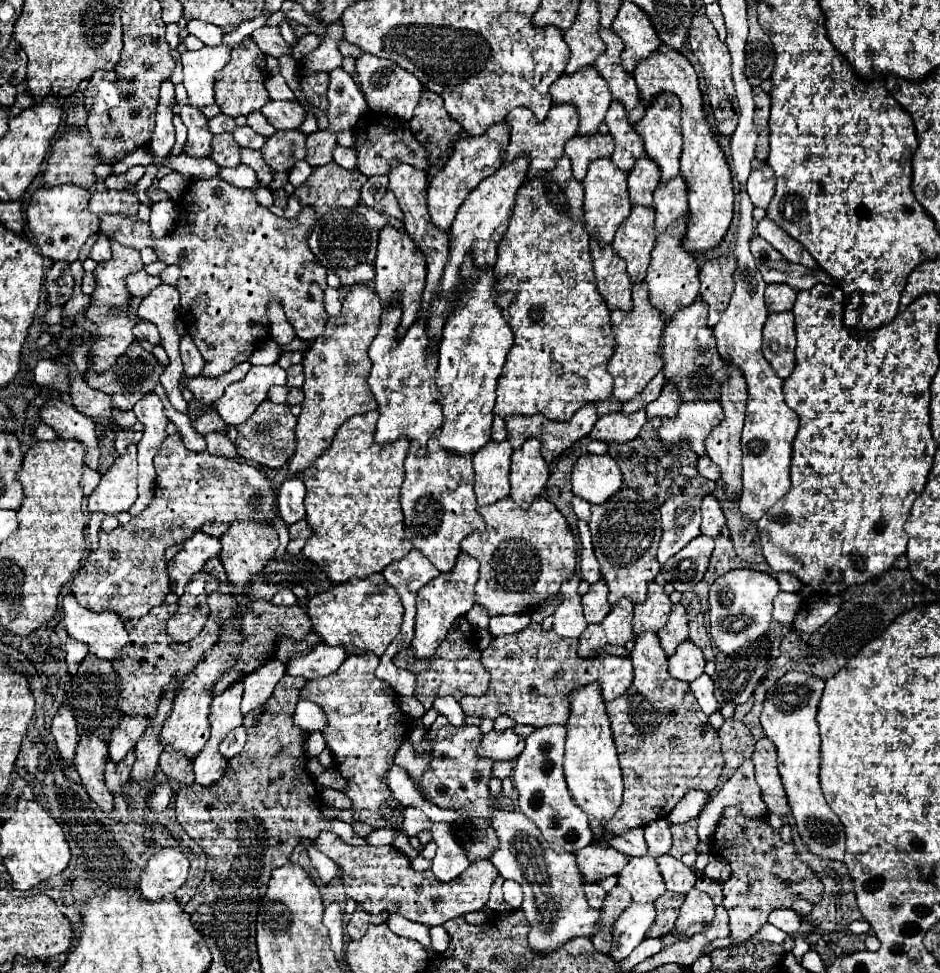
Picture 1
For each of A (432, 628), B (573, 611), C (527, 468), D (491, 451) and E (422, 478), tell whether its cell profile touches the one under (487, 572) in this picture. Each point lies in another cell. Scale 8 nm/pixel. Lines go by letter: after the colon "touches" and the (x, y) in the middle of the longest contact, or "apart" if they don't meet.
A: touches (478, 571)
B: touches (563, 581)
C: touches (521, 506)
D: touches (493, 502)
E: touches (477, 530)

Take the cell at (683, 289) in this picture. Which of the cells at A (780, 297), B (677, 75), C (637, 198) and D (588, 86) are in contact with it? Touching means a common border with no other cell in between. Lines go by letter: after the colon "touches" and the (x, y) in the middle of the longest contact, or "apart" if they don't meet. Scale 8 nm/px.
A: apart
B: touches (684, 236)
C: apart
D: apart

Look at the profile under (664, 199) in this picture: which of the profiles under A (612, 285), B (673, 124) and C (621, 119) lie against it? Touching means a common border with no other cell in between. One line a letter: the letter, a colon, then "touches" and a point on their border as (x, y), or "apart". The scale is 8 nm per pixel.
A: apart
B: touches (669, 179)
C: apart

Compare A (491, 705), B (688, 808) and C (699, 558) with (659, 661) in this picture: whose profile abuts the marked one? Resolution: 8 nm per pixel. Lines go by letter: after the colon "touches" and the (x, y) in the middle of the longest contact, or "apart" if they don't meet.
A: touches (629, 685)
B: touches (683, 796)
C: apart

